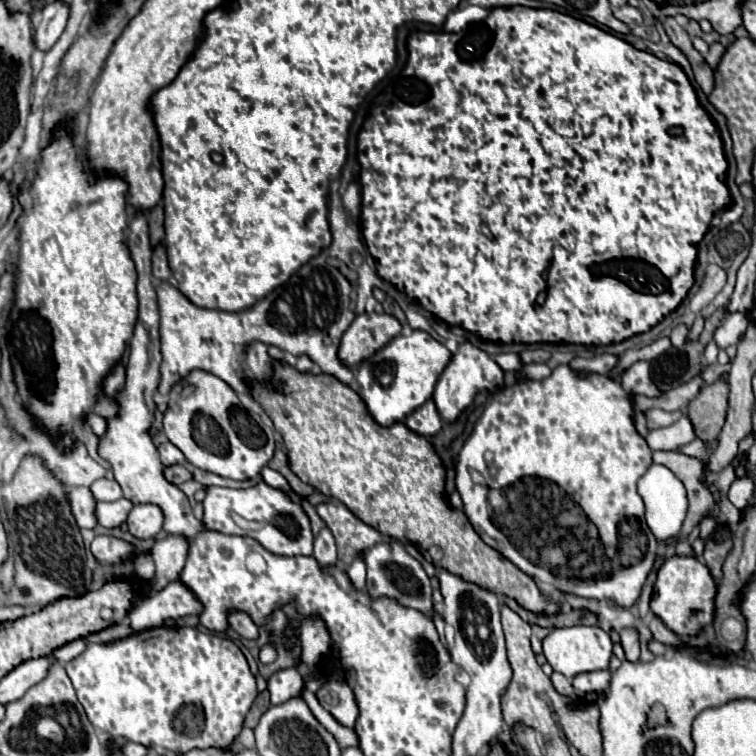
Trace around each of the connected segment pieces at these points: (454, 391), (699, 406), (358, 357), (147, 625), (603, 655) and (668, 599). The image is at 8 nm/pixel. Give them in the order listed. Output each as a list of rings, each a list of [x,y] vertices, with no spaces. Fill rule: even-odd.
[[[466,342],[466,344],[460,344],[460,348],[454,352],[454,358],[450,360],[450,366],[442,372],[434,390],[434,404],[442,420],[454,422],[474,402],[476,394],[484,390],[500,390],[502,386],[504,386],[504,370],[486,352]]]
[[[718,378],[714,384],[704,386],[700,394],[690,402],[688,416],[696,428],[698,438],[706,442],[714,442],[724,426],[726,410],[728,410],[728,380]]]
[[[364,312],[344,332],[338,358],[346,368],[356,368],[362,360],[368,360],[382,350],[400,332],[402,326],[394,316]]]
[[[180,580],[170,582],[166,588],[152,592],[150,596],[142,598],[130,610],[130,622],[136,632],[150,630],[162,626],[166,618],[182,618],[182,616],[198,616],[204,610],[202,602],[194,596],[194,592],[184,586]]]
[[[572,626],[572,628],[554,628],[542,642],[544,656],[554,672],[564,674],[566,678],[574,678],[582,672],[606,670],[612,658],[612,640],[598,626]]]
[[[678,554],[668,556],[658,570],[654,592],[658,592],[658,598],[652,598],[650,602],[652,612],[680,638],[698,636],[700,632],[704,632],[706,626],[714,622],[716,616],[714,602],[718,594],[718,584],[710,568],[702,564],[696,556],[678,556]]]

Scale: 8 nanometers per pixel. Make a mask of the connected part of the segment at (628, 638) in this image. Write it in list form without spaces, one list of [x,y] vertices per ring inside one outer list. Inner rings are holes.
[[[626,628],[626,630],[620,632],[620,638],[622,638],[622,648],[624,648],[624,654],[626,654],[626,660],[636,662],[640,658],[640,644],[638,644],[636,630]]]

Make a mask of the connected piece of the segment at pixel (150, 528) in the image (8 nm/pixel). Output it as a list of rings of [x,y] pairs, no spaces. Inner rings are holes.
[[[138,504],[126,520],[128,532],[138,540],[150,540],[162,530],[162,510],[154,504]]]

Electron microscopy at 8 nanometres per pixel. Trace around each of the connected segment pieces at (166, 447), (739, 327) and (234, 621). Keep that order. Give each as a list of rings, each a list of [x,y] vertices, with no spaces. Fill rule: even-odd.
[[[170,442],[160,444],[160,446],[158,446],[158,452],[160,452],[160,458],[162,458],[162,464],[164,464],[164,466],[172,466],[172,464],[182,464],[182,462],[186,462],[186,456],[184,456],[174,444],[170,444]]]
[[[734,312],[726,318],[726,322],[716,330],[714,334],[714,340],[720,348],[726,348],[728,342],[738,342],[740,336],[744,334],[746,330],[746,322],[748,322],[748,316],[746,314],[740,314],[740,312]]]
[[[228,610],[228,624],[232,630],[236,630],[240,636],[244,638],[254,638],[256,630],[254,630],[254,622],[246,612],[240,610]]]

